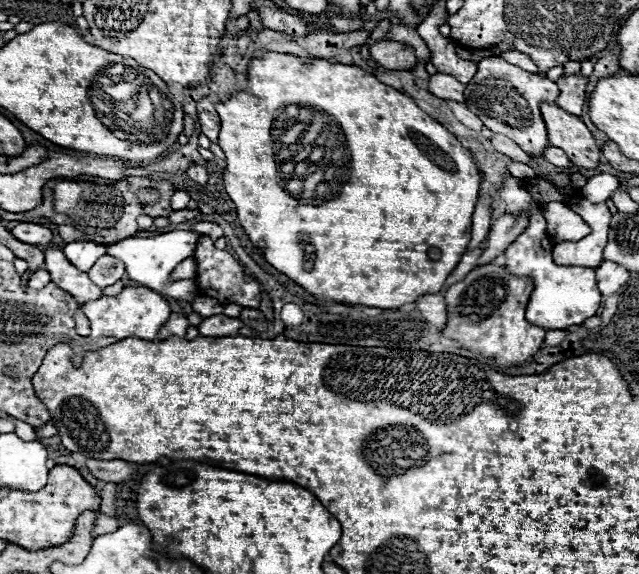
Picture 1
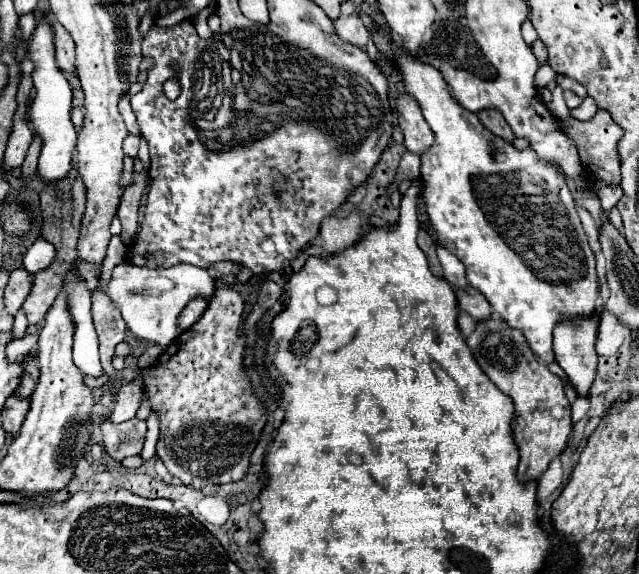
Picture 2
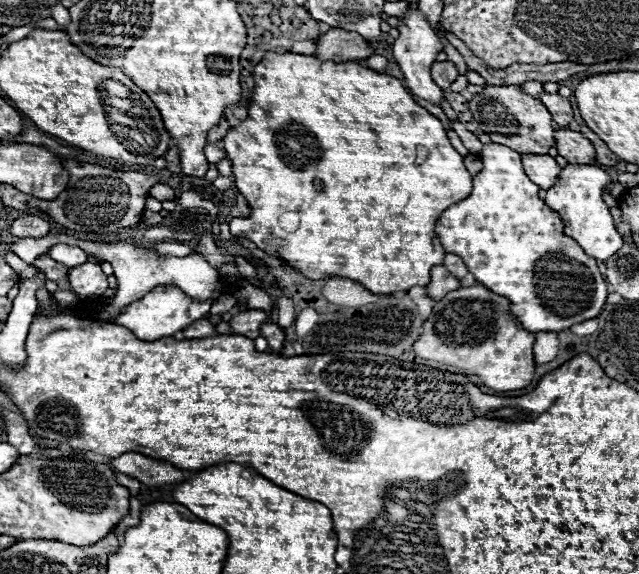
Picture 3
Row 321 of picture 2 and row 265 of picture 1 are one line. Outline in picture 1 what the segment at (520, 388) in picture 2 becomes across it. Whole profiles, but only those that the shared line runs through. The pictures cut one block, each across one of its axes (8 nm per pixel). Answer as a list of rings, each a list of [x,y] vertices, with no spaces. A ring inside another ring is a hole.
[[[494,262],[474,268],[462,282],[452,284],[444,294],[448,324],[442,330],[442,336],[460,342],[470,352],[494,360],[500,368],[520,366],[542,348],[546,334],[546,330],[532,326],[524,318],[532,290],[534,284],[530,278],[512,276]]]

